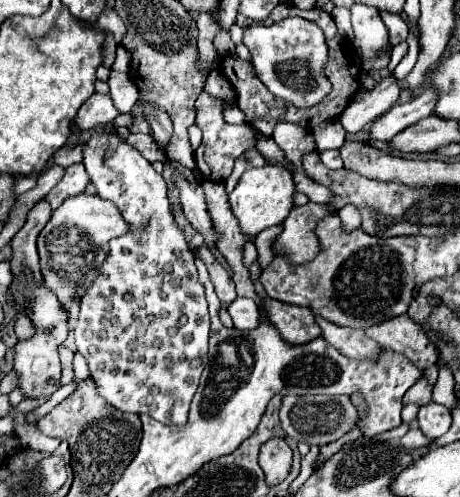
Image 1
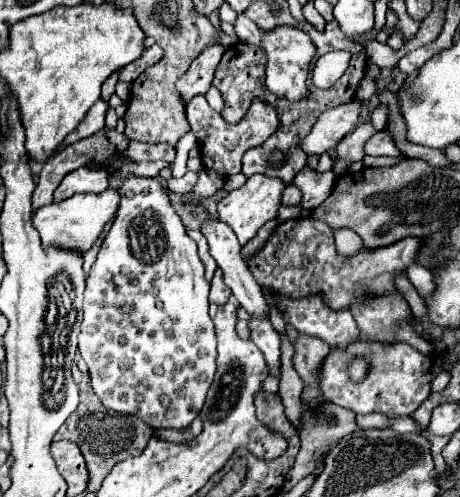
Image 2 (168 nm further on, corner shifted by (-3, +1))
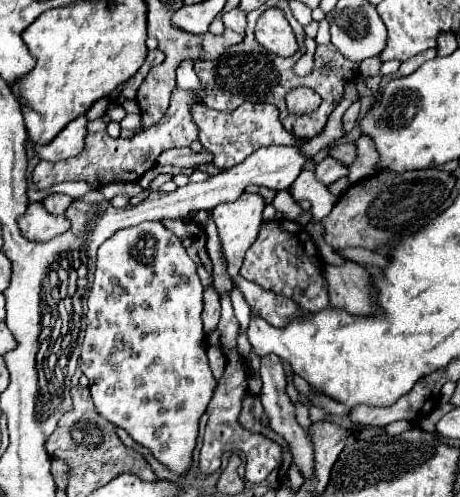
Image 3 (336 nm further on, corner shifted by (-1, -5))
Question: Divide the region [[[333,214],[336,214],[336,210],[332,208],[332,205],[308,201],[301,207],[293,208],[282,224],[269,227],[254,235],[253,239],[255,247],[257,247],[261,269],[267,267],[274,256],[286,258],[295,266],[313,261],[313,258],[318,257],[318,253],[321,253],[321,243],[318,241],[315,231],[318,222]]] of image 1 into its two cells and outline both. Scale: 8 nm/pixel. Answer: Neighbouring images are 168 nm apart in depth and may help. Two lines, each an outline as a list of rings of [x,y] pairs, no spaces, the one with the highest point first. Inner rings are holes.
[[[314,201],[293,208],[283,221],[282,230],[272,241],[274,256],[286,258],[295,266],[313,261],[321,253],[321,243],[315,231],[318,222],[333,214],[336,214],[336,210],[332,205]]]
[[[282,224],[269,227],[254,235],[255,247],[257,247],[258,261],[261,269],[264,269],[269,265],[270,261],[274,258],[274,254],[271,250],[272,241],[275,240],[275,236],[282,230]]]

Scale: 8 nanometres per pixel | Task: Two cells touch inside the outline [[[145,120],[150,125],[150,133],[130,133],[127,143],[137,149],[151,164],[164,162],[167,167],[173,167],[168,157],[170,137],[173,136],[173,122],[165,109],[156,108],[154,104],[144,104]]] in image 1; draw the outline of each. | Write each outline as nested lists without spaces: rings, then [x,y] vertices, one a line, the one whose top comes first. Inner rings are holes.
[[[146,103],[143,107],[145,120],[150,125],[150,134],[157,144],[157,148],[160,149],[160,153],[164,153],[164,165],[173,167],[173,163],[168,157],[170,137],[173,136],[173,122],[170,121],[169,113],[166,113],[165,109],[156,108],[154,104]]]
[[[130,133],[127,137],[127,143],[137,149],[138,153],[141,153],[147,161],[151,164],[156,161],[164,162],[164,153],[160,153],[160,149],[157,148],[155,140],[150,133]]]

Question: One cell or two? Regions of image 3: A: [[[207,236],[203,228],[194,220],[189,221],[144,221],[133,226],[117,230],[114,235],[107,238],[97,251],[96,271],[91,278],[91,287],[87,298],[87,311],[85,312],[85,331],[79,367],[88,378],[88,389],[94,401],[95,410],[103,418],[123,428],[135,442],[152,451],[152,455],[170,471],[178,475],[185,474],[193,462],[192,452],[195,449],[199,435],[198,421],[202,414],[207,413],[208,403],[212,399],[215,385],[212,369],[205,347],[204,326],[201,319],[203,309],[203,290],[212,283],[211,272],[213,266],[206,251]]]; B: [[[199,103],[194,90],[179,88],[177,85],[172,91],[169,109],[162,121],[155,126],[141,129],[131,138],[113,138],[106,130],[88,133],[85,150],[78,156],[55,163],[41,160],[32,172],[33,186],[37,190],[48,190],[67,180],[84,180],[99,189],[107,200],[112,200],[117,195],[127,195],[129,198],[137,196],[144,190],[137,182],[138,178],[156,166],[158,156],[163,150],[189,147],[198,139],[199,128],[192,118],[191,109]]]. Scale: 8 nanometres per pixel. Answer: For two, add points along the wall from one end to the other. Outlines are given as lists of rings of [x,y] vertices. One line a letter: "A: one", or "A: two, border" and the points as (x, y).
A: two, border (161, 223), (181, 240), (187, 255), (196, 266), (197, 276), (204, 287)
B: two, border (136, 181), (109, 181), (99, 189)

